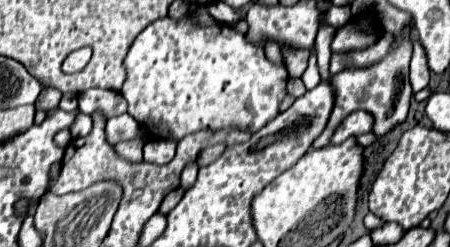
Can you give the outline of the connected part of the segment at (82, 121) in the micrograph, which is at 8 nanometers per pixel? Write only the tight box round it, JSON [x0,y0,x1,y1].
[70,114,92,138]

